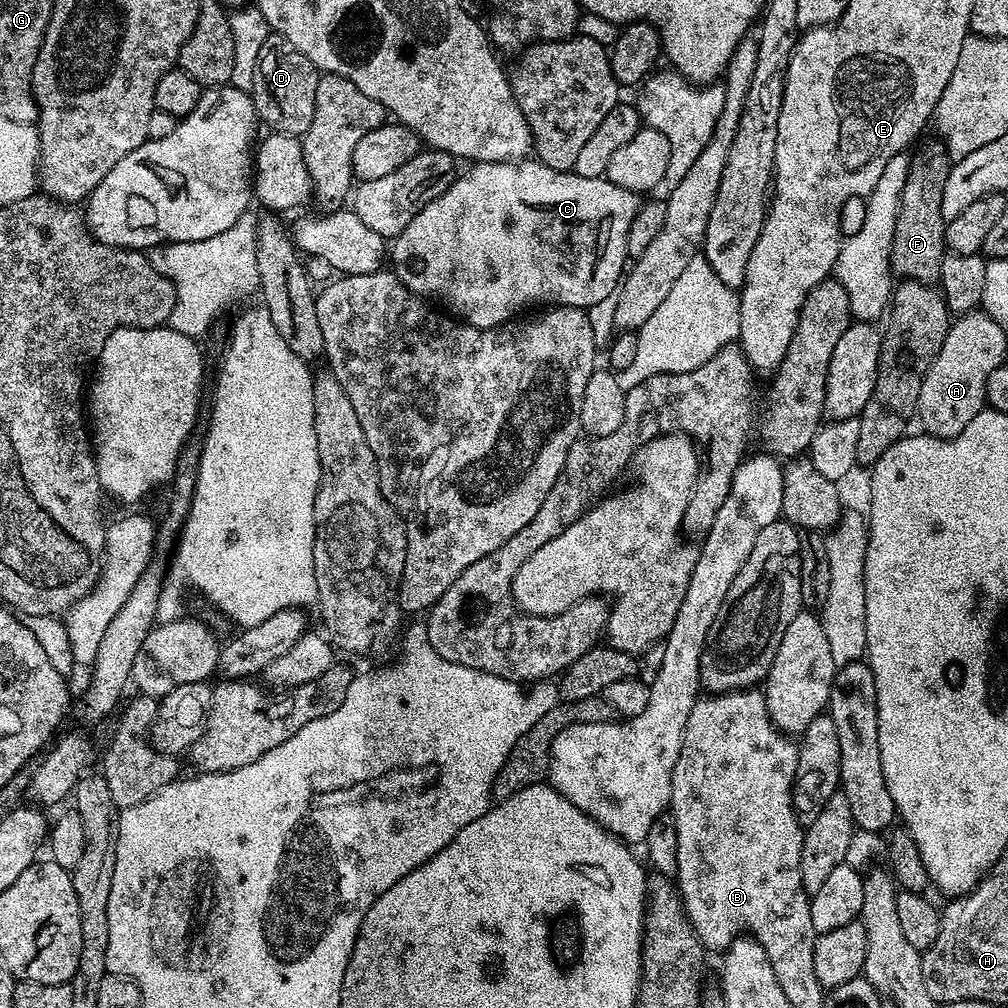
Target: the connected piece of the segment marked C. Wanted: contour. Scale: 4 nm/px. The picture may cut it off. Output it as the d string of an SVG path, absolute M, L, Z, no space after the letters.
M528 158L523 162L509 162L499 164L490 162L489 164L473 163L468 173L457 175L453 179L452 185L445 190L434 202L430 202L398 234L390 244L390 264L394 269L396 277L411 292L428 302L435 302L437 305L449 304L451 315L459 318L463 323L472 324L476 328L496 328L499 324L506 324L517 315L519 308L528 308L532 303L544 304L540 306L563 306L565 308L583 308L592 310L595 304L600 304L604 299L611 297L617 291L622 277L626 272L624 260L629 259L628 255L628 235L630 226L642 206L642 200L637 193L630 190L622 190L622 186L614 186L614 182L603 178L582 178L577 172L559 172L553 168Z

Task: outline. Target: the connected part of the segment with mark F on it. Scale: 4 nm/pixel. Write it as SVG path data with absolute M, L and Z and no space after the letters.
M943 143L924 148L909 163L906 182L900 195L892 239L892 271L906 280L936 282L940 279L940 264L946 255L945 220L942 218L942 186L948 177L950 157Z

